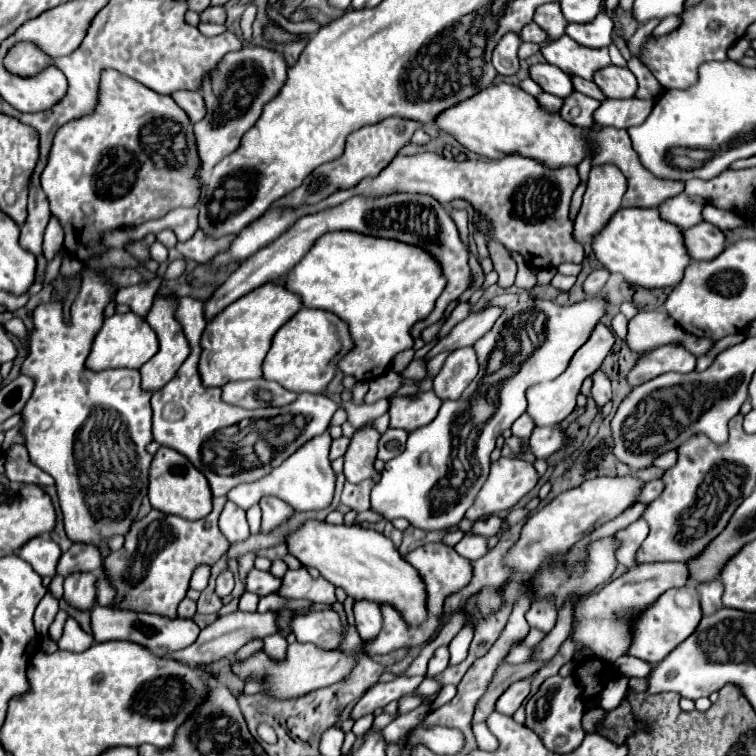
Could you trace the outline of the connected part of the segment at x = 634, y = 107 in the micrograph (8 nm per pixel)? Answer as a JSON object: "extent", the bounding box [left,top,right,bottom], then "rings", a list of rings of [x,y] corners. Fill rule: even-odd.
{"extent":[594,98,654,128],"rings":[[[628,98],[628,100],[606,100],[594,112],[594,120],[600,126],[614,128],[630,128],[642,124],[654,108],[652,100]]]}

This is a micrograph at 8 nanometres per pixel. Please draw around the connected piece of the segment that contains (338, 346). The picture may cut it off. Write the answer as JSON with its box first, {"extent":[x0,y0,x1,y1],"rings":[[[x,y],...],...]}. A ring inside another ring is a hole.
{"extent":[264,308,352,394],"rings":[[[302,308],[292,320],[288,320],[274,336],[272,348],[264,360],[264,378],[274,380],[280,386],[300,394],[316,392],[322,394],[338,372],[338,364],[332,364],[334,358],[344,350],[344,356],[352,350],[352,336],[348,324],[342,322],[336,314],[326,310]]]}

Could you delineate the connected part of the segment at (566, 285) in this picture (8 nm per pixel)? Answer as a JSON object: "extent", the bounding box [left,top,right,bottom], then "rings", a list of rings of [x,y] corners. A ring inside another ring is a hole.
{"extent":[551,272,576,291],"rings":[[[559,272],[554,276],[551,285],[559,290],[568,291],[576,282],[575,276],[566,276]]]}

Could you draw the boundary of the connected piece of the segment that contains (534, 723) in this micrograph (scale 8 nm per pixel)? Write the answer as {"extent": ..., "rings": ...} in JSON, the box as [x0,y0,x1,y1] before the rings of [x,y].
{"extent":[526,676,584,754],"rings":[[[550,676],[544,680],[540,690],[528,700],[526,704],[526,726],[536,732],[542,740],[542,744],[558,754],[568,754],[574,748],[580,746],[584,738],[582,728],[582,716],[584,716],[584,704],[582,704],[582,688],[576,684],[572,676]]]}

